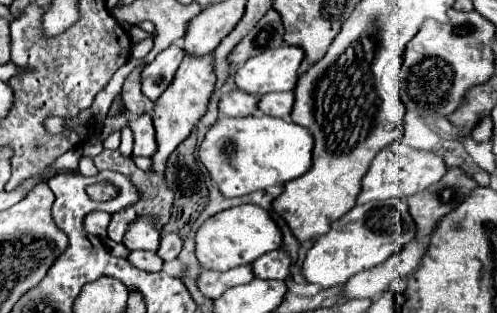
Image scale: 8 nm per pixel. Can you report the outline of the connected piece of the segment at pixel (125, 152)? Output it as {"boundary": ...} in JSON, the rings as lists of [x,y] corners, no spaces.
{"boundary":[[[125,127],[121,131],[121,145],[119,145],[119,153],[123,157],[129,157],[131,155],[131,147],[133,147],[133,135],[131,135],[131,129]]]}

